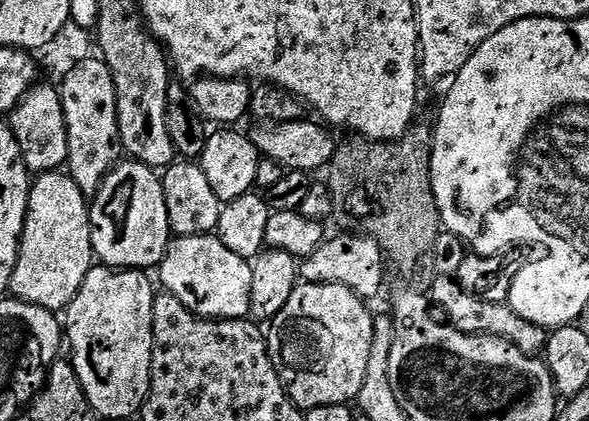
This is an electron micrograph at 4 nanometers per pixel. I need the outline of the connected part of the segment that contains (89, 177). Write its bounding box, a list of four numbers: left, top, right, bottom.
[61,57,119,198]

